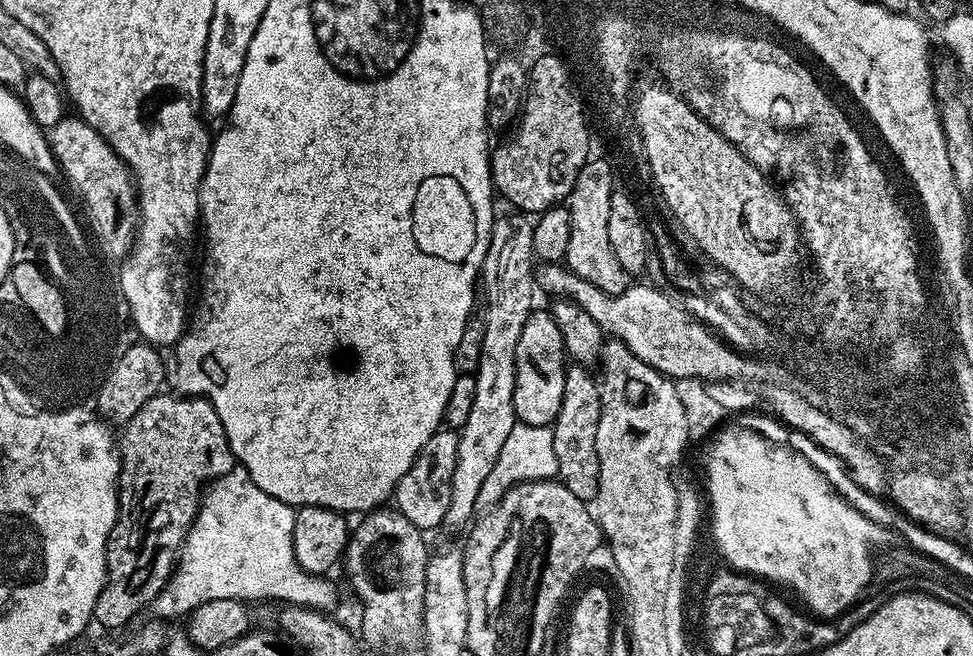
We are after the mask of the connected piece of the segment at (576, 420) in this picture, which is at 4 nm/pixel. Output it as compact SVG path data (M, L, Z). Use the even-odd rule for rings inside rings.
M579 366L568 368L566 374L566 390L562 398L562 410L558 410L555 424L551 425L554 434L554 455L558 457L559 470L564 475L564 483L569 489L580 492L581 499L586 502L595 501L600 489L600 467L598 466L598 418L600 417L600 385L597 377L589 369Z

